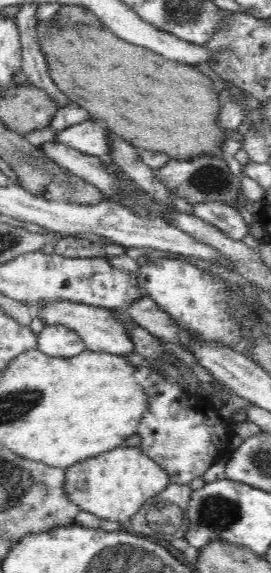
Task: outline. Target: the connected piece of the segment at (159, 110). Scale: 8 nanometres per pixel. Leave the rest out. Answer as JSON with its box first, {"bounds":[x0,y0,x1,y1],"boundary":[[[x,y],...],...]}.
{"bounds":[37,22,230,160],"boundary":[[[44,22],[37,28],[37,41],[46,56],[49,75],[57,87],[87,110],[93,119],[104,121],[110,131],[139,150],[164,152],[170,158],[182,160],[198,155],[214,155],[222,159],[221,144],[229,138],[230,129],[217,125],[217,114],[222,105],[218,103],[219,93],[216,93],[210,77],[195,67],[167,60],[146,47],[126,42],[106,27],[78,23],[52,31],[49,22]]]}

